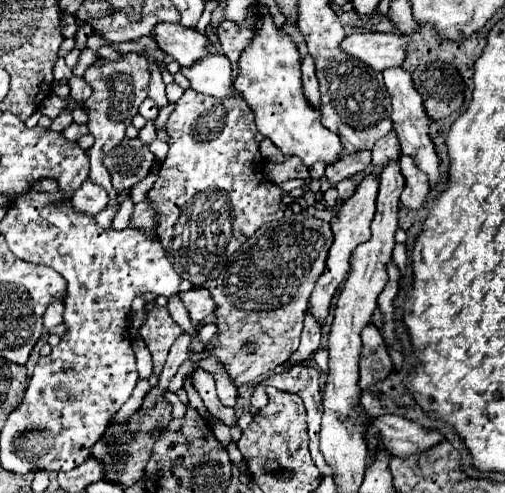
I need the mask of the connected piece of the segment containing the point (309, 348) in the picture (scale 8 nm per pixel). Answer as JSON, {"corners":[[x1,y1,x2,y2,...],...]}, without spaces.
{"corners":[[305,315,305,327,303,327,303,335,301,335,301,345,299,349,289,357,289,361,283,365,283,369,289,369,293,365,305,363,313,357,313,353,319,349,319,339,321,339,321,327,315,325,315,321,311,321,311,315]]}

